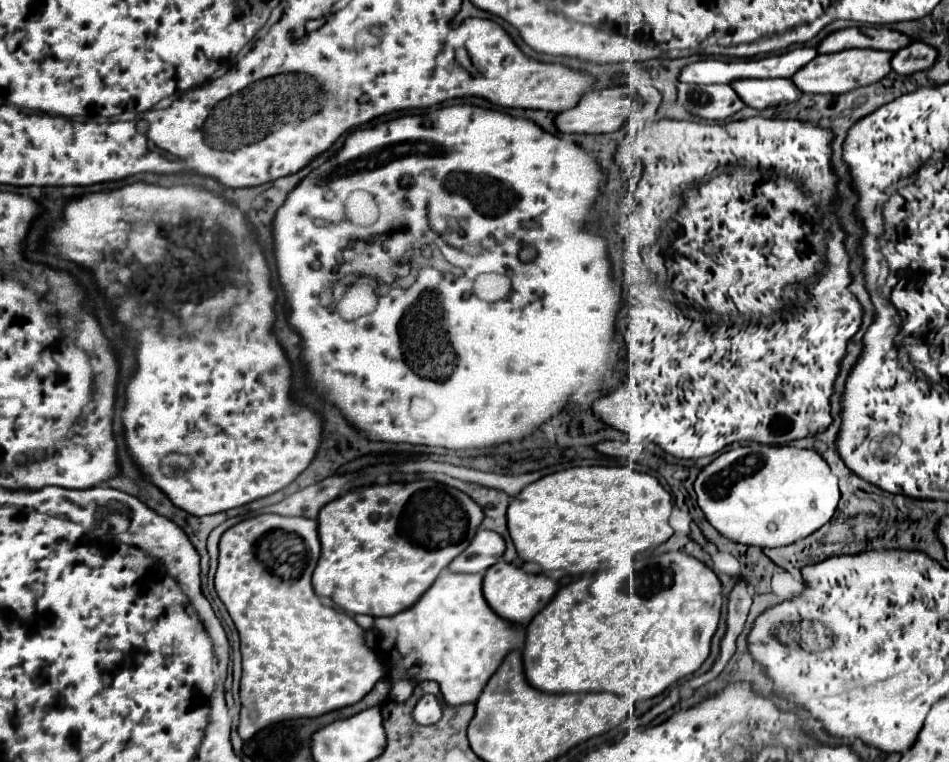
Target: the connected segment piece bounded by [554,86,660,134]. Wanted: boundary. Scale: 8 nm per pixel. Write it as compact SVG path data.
M614 86L614 88L592 90L592 92L584 94L574 108L568 108L568 110L558 112L554 116L554 126L562 134L604 134L604 132L616 132L630 118L630 112L632 112L634 106L630 104L628 98L632 94L636 94L642 104L652 104L654 106L654 112L658 110L658 106L660 106L660 92L658 90L648 88L646 90L646 96L642 96L638 90L634 90L630 86Z

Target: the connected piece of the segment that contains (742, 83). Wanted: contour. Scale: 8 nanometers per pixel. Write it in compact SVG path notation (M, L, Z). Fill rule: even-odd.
M774 78L774 80L736 80L732 84L732 90L744 100L746 106L764 110L764 108L776 108L790 104L798 100L802 94L794 86L792 80Z

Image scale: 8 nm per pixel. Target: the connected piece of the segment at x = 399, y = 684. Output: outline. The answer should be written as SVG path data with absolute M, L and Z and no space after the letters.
M396 680L394 682L394 688L390 692L390 698L394 698L396 702L404 702L412 694L414 686L416 686L414 680Z

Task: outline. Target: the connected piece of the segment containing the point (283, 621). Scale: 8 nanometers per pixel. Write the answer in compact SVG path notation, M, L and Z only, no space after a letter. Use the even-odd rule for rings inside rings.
M262 514L232 526L220 538L220 560L214 584L242 642L242 710L238 726L242 740L250 740L256 732L276 722L316 718L336 708L356 704L372 690L376 680L386 674L384 664L380 664L376 654L366 646L364 630L348 614L324 606L314 594L310 580L318 558L318 522L308 518Z

